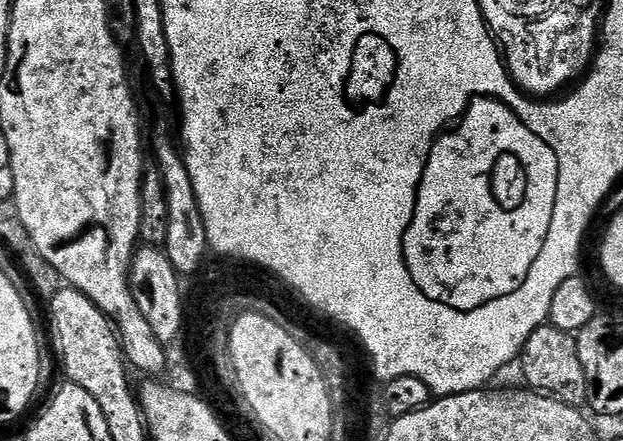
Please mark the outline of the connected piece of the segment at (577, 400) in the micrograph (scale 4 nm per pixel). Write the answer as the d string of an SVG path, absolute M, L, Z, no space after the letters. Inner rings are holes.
M552 325L541 326L524 344L520 355L522 374L526 377L525 385L539 393L558 398L564 404L585 407L589 401L589 382L583 365L580 364L578 341L569 332Z

